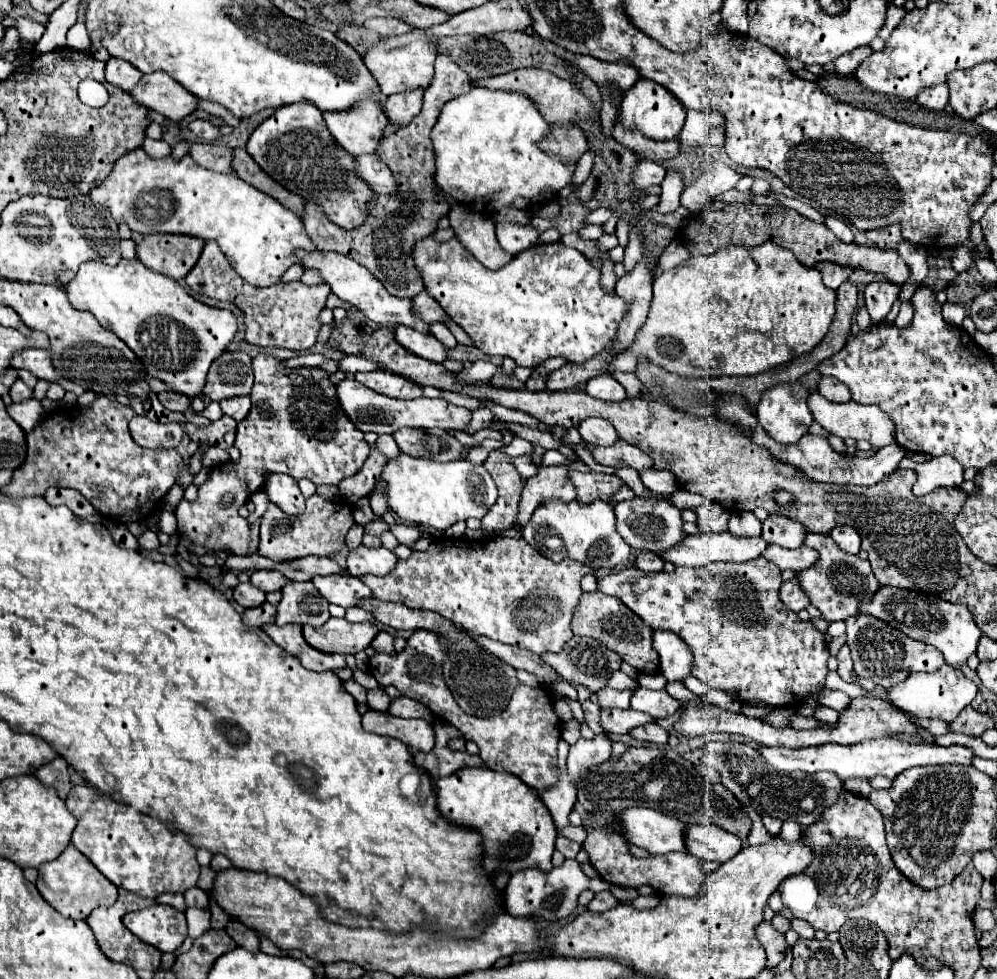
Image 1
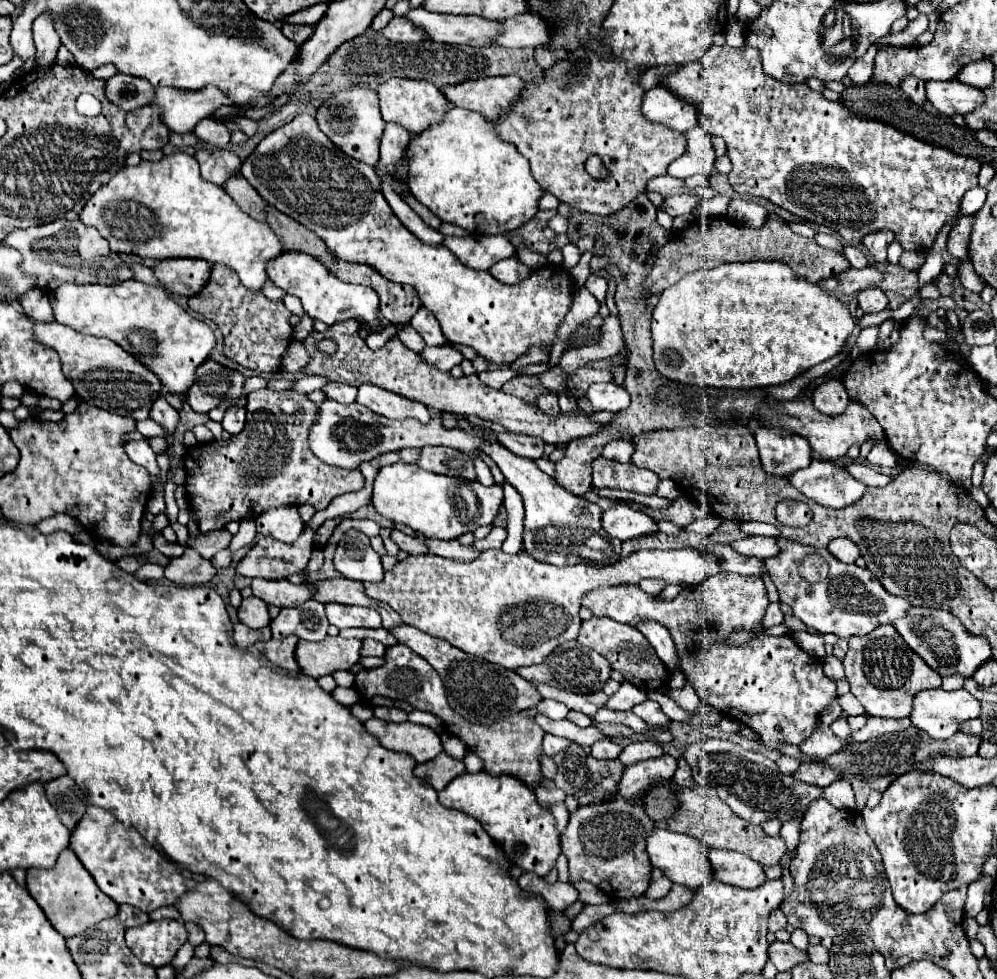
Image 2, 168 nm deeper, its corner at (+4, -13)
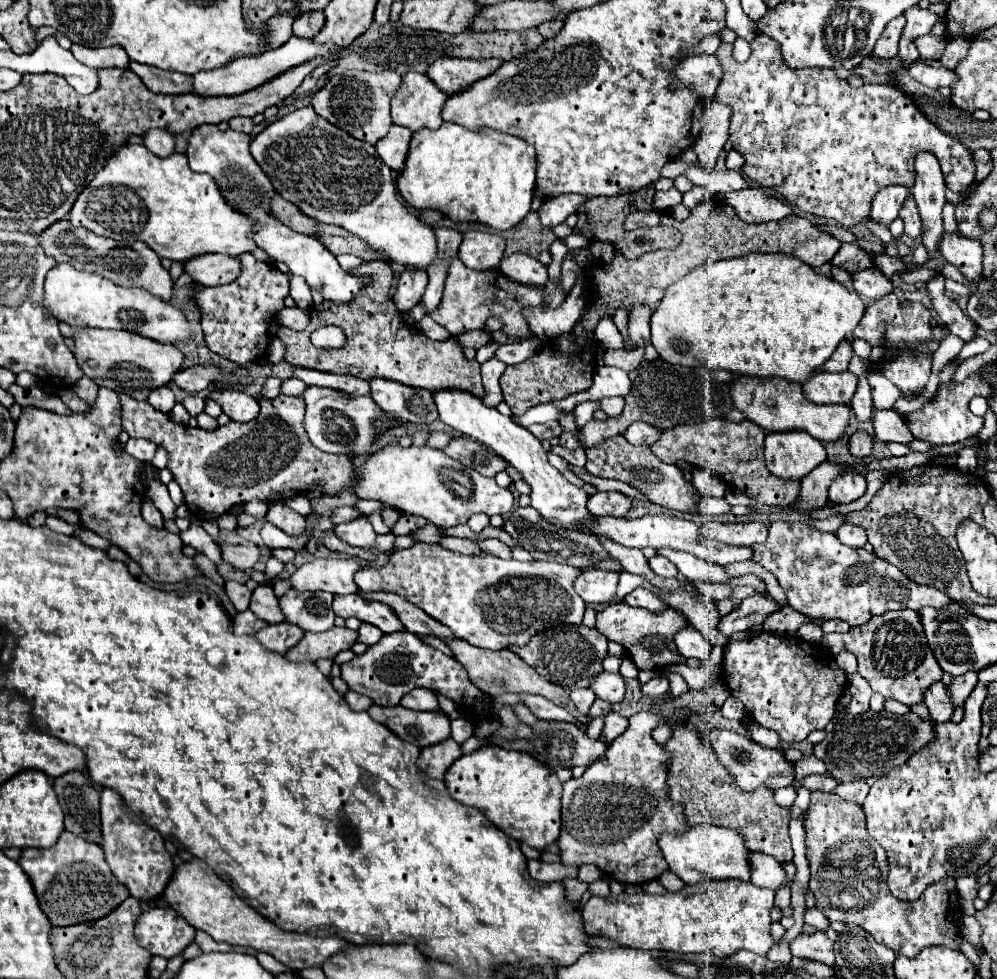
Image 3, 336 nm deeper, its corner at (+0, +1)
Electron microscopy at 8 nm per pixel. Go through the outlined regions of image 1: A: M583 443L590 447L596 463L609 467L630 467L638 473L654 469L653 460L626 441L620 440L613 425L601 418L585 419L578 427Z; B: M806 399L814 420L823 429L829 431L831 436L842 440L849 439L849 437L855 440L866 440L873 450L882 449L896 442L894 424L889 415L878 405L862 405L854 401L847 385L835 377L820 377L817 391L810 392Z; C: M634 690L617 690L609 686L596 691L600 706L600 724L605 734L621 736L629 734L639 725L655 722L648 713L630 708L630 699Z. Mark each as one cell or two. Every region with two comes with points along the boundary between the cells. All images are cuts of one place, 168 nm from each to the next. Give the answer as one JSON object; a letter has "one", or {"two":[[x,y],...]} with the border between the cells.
{"A":{"two":[[620,440],[609,445],[592,445],[590,447]]},"B":{"two":[[816,391],[834,402],[845,402],[851,398]]},"C":{"two":[[600,708],[615,707],[629,708]]}}

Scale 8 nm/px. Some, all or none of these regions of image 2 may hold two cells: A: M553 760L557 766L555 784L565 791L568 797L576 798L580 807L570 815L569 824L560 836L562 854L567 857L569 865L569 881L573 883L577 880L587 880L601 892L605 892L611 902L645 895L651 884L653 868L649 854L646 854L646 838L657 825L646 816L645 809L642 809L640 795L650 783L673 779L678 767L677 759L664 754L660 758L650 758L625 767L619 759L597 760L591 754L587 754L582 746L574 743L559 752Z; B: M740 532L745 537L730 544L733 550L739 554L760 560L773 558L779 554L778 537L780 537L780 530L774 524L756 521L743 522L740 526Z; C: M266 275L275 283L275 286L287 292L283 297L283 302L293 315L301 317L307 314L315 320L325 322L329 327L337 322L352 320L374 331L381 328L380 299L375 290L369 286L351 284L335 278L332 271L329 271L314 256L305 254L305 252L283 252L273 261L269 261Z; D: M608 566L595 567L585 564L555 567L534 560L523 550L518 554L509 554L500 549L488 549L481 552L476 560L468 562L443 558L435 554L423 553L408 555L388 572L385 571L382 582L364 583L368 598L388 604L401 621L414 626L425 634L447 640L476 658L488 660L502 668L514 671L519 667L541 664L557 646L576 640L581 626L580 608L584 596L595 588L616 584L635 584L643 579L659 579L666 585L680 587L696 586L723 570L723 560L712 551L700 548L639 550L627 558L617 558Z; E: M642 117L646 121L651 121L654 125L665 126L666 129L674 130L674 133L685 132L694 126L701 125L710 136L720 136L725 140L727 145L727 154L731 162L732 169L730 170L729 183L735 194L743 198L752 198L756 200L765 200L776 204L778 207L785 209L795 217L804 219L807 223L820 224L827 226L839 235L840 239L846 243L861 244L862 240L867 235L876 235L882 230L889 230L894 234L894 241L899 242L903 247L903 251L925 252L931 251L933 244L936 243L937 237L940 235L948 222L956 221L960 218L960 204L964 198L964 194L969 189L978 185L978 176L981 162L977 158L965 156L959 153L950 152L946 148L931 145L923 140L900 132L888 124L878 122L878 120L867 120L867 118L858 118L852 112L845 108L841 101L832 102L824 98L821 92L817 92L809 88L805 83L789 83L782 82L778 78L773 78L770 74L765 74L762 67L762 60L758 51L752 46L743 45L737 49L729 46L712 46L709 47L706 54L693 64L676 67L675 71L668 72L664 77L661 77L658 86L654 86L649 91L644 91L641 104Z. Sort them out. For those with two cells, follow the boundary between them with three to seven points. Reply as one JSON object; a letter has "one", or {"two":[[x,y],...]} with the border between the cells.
{"A":{"two":[[626,767],[621,774],[615,796],[600,804],[589,804],[580,807]]},"B":{"two":[[745,536],[764,534],[777,537]]},"C":{"two":[[287,294],[295,295],[300,300],[302,310],[305,313]]},"D":"one","E":{"two":[[658,86],[664,87],[680,100],[692,106],[696,110],[698,124]]}}

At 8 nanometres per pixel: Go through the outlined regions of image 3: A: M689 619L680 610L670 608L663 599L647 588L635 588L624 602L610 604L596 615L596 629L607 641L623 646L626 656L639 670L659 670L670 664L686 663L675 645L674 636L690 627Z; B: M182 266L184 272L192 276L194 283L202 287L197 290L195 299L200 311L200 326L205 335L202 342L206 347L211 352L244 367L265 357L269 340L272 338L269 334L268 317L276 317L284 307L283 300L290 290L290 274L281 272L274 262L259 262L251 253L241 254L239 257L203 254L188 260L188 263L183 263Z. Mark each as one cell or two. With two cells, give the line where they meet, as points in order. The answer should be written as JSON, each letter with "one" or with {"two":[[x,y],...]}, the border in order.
{"A":{"two":[[623,603],[651,611],[658,611],[666,606]]},"B":{"two":[[239,257],[241,269],[233,281],[202,287]]}}

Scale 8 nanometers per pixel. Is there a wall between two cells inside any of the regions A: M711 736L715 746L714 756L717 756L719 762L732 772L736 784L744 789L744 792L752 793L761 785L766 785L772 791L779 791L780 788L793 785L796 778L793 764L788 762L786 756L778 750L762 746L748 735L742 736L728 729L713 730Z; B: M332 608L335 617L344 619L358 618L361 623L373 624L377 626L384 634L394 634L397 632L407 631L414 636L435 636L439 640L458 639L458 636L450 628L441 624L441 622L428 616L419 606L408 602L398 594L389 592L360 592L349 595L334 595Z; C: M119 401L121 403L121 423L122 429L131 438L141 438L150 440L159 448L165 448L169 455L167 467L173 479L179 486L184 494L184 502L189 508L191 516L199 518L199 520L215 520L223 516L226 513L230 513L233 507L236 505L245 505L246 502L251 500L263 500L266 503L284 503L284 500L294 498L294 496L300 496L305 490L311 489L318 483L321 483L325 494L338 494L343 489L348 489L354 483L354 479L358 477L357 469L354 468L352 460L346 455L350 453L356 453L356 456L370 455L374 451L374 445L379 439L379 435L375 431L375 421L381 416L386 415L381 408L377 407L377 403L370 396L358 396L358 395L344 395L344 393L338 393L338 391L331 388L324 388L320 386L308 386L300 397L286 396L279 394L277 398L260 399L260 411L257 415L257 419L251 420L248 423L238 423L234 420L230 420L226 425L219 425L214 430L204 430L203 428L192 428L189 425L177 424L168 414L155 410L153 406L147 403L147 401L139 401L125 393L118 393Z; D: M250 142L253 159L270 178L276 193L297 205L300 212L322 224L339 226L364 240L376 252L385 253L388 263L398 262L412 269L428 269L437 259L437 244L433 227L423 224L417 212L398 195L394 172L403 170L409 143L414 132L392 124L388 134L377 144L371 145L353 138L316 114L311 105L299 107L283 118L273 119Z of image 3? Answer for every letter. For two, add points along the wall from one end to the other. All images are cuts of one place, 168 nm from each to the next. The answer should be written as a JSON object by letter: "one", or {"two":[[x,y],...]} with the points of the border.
{"A":"one","B":{"two":[[357,594],[386,604],[396,614],[406,630]]},"C":{"two":[[301,397],[305,407],[302,425],[309,441],[321,451],[345,455]]},"D":{"two":[[375,145],[374,149],[378,157],[392,171]]}}

